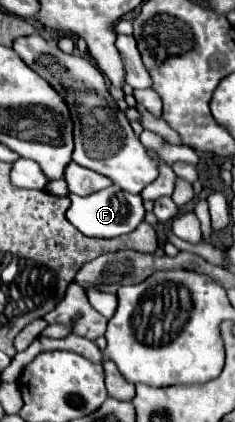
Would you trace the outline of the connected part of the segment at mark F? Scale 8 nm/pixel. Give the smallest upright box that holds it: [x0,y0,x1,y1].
[67,185,145,237]

